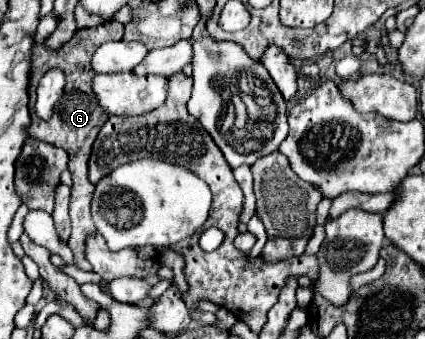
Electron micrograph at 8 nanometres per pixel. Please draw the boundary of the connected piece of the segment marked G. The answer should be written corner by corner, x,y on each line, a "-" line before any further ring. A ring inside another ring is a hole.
111,22
111,24
101,24
95,28
85,28
75,32
75,36
63,46
59,48
59,52
49,52
43,46
33,46
31,50
31,82
29,82
29,110
33,110
33,102
35,102
35,88
37,82
41,80
41,76
45,72
49,72
51,68
59,68
65,74
65,90
63,90
63,98
59,100
59,104
53,110
53,116
49,120
39,120
37,116
31,114
31,124
27,128
27,134
35,140
43,140
47,144
55,144
59,148
63,148
69,154
69,172
73,176
73,188
71,188
71,204
69,204
69,214
71,214
71,236
67,240
69,248
75,254
73,264
81,270
91,272
91,264
87,264
85,258
85,246
87,246
87,238
91,236
91,232
95,232
93,224
91,224
91,214
89,214
89,204
91,204
91,192
93,192
93,184
87,178
87,162
91,156
91,146
101,130
101,126
107,122
109,114
103,110
103,106
99,104
99,100
95,98
93,92
93,68
91,68
91,56
93,52
109,42
109,40
121,40
123,38
123,24
119,22

